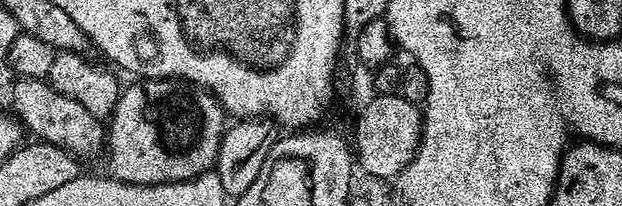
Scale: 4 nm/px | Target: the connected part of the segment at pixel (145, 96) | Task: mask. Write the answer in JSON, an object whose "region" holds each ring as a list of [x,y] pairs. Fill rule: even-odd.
{"region":[[[178,79],[131,81],[119,92],[119,100],[105,131],[106,174],[122,183],[148,187],[154,183],[180,183],[212,170],[225,130],[225,112],[210,91]]]}

